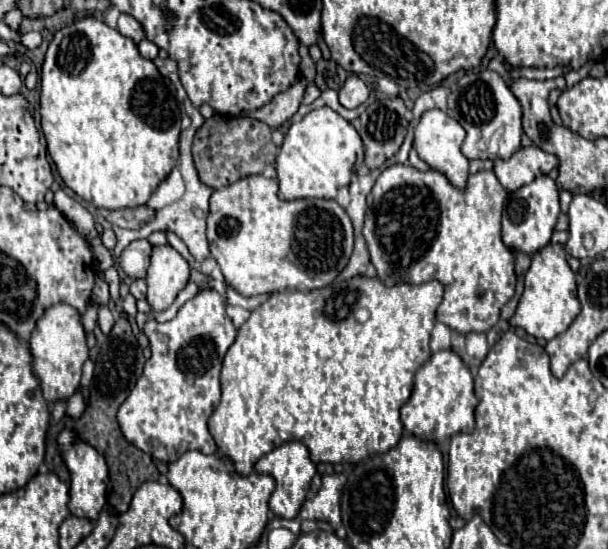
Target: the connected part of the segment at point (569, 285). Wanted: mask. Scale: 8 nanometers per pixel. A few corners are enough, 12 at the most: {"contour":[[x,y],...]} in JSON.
{"contour":[[563,244],[531,256],[511,326],[551,340],[579,314]]}

